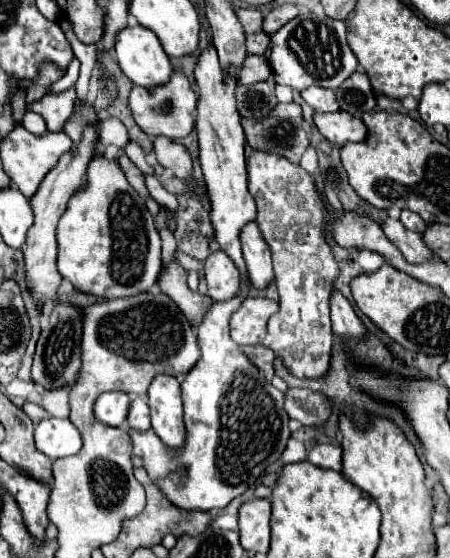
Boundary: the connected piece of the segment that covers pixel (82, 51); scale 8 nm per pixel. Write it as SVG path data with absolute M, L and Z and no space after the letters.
M63 18L58 20L58 23L68 39L74 55L79 59L80 72L78 80L75 83L77 94L76 102L84 102L87 99L89 83L93 75L94 68L97 67L97 54L99 51L98 44L83 44L80 42L72 32L71 23Z

